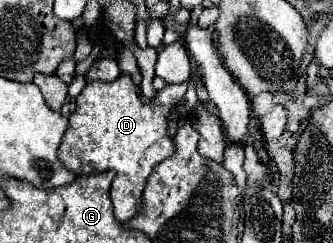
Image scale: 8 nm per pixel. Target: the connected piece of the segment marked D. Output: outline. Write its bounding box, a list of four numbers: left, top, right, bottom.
[58,73,188,223]

